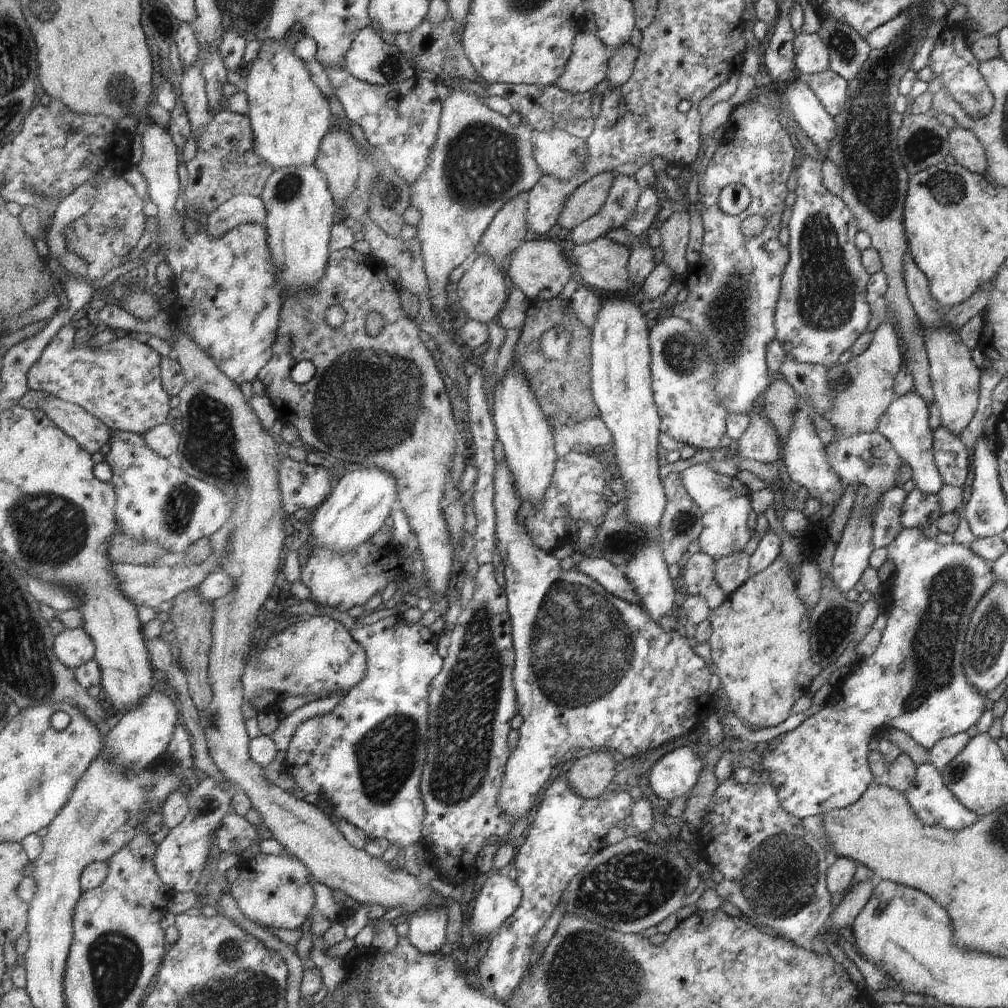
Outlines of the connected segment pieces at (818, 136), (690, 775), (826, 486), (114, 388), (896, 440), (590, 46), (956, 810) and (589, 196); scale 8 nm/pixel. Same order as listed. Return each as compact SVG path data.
M799 80L786 89L786 103L792 119L815 145L821 159L826 158L829 141L835 134L832 116L827 114L813 91Z
M689 746L677 747L663 755L652 765L646 776L649 779L649 786L653 795L666 799L668 802L675 800L675 798L685 798L687 802L691 787L695 784L704 762L700 750L692 751L690 749Z
M804 407L797 409L794 414L793 426L788 432L786 441L783 443L782 463L785 466L790 480L803 486L809 497L817 500L820 505L834 507L843 492L843 484L838 476L828 466L825 455L825 444L821 443L819 437L813 430L813 424L807 418L808 410Z
M69 322L45 347L37 364L29 371L30 388L82 406L100 418L112 431L131 431L144 436L156 426L167 424L169 413L172 412L172 396L162 383L161 354L147 343L123 334L114 341L98 347L77 345L76 330L76 322Z
M913 391L896 397L878 418L876 431L889 441L901 462L911 469L911 479L915 483L914 488L925 495L937 495L942 480L938 475L932 457L932 431L927 425L927 409L928 406L924 400Z
M586 28L581 34L577 34L573 56L556 84L572 93L590 91L608 78L611 55L611 48L596 32Z
M931 764L916 765L916 773L913 782L903 793L910 809L915 813L920 823L927 826L936 826L945 830L956 831L974 822L979 818L974 812L967 810L950 792L943 786L943 781L938 770Z
M605 171L580 186L565 203L558 224L572 231L582 222L598 215L609 198L609 190L615 179L616 174Z

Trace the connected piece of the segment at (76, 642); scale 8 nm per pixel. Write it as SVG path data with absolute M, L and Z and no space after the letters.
M84 628L57 634L54 650L61 662L74 670L96 658L96 642Z

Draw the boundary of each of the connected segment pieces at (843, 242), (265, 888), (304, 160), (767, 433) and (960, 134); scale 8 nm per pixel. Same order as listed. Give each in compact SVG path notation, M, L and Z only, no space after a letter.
M798 150L795 201L788 219L786 244L788 261L780 276L779 294L774 310L774 338L781 345L785 355L795 362L807 365L833 366L839 354L849 350L857 337L865 331L870 319L867 307L866 284L869 275L860 263L860 251L854 245L858 231L855 217L840 197L832 195L821 182L820 164Z
M285 850L277 855L259 852L252 859L236 866L239 876L231 884L231 894L244 916L279 930L302 929L305 920L315 911L315 878L294 854Z
M262 40L260 51L252 61L249 74L242 85L249 95L250 118L257 152L278 169L281 167L310 165L316 161L325 135L331 130L335 118L329 110L329 100L311 80L307 63L284 41Z
M759 407L749 412L748 424L736 440L733 451L742 459L775 463L779 456L778 438Z
M955 127L946 134L948 153L955 162L969 172L983 174L986 167L984 150L979 141L967 129Z

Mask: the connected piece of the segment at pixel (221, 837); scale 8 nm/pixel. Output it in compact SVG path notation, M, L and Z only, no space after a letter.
M235 811L224 816L215 832L215 845L220 851L240 854L257 840L258 827L253 826L243 816Z

